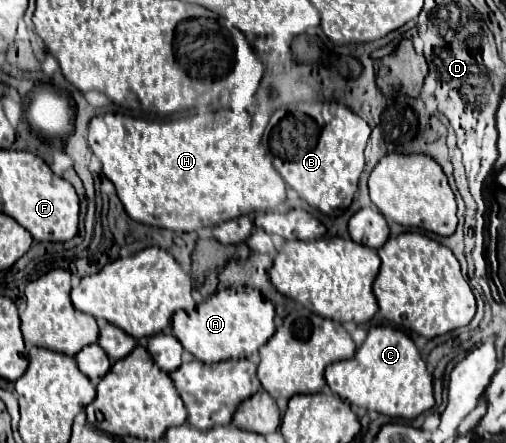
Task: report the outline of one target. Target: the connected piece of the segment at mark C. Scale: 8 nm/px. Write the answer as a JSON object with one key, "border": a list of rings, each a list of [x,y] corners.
{"border":[[[371,327],[365,343],[357,349],[357,353],[347,361],[339,361],[339,363],[329,365],[325,371],[325,379],[327,379],[329,389],[335,395],[339,395],[341,399],[345,399],[347,403],[357,405],[357,407],[365,407],[369,411],[377,411],[377,413],[383,413],[389,417],[415,419],[435,405],[433,375],[427,371],[427,363],[421,359],[411,337],[399,329],[393,329],[393,327]]]}

